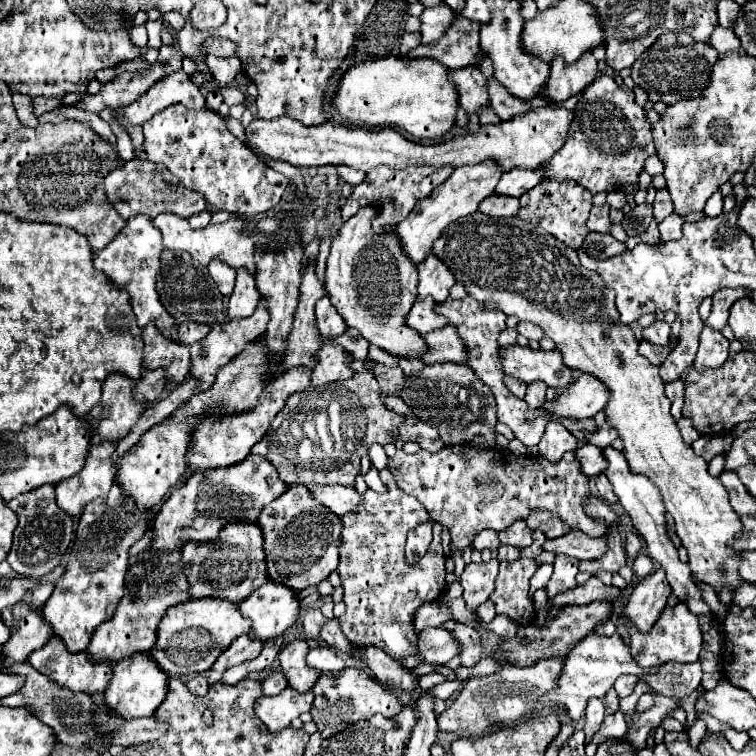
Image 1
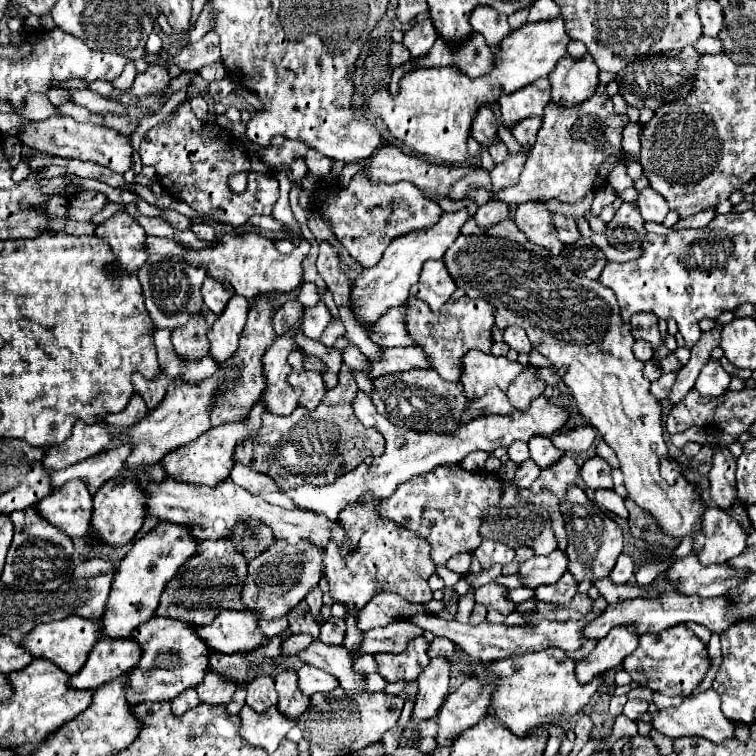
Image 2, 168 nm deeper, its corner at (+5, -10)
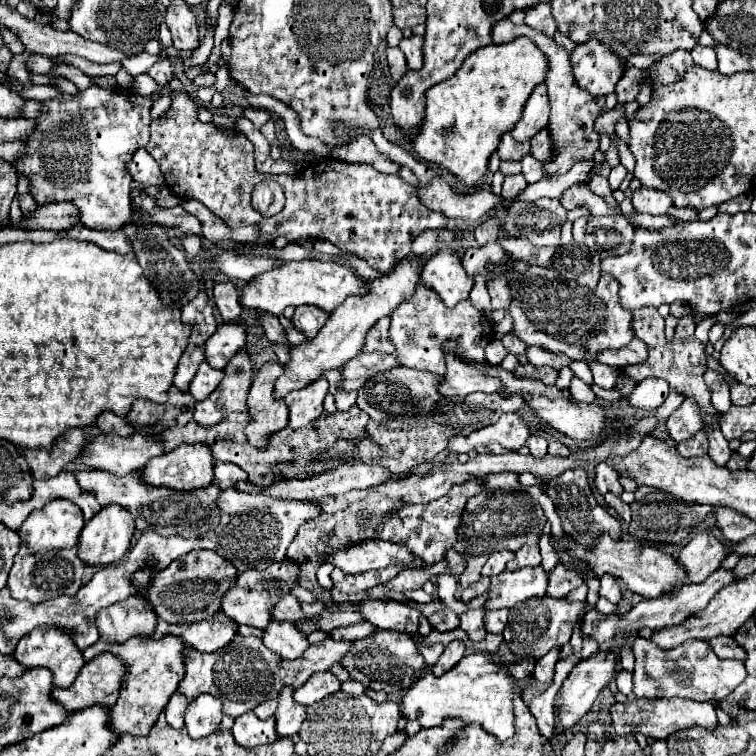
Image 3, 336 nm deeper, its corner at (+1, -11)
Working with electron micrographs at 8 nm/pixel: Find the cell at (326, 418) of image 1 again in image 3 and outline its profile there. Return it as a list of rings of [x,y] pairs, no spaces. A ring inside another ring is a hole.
[[[351,408],[347,412],[333,412],[333,414],[321,414],[319,420],[313,420],[309,426],[303,426],[303,428],[297,428],[297,430],[291,430],[289,426],[275,432],[273,436],[267,438],[267,444],[265,448],[255,448],[249,444],[247,436],[245,436],[245,426],[251,422],[251,416],[247,412],[243,414],[231,414],[227,416],[227,420],[221,420],[219,424],[215,426],[201,426],[197,424],[195,420],[189,420],[185,426],[175,426],[175,428],[167,428],[161,436],[161,442],[165,446],[165,452],[177,448],[179,444],[195,444],[195,442],[207,442],[213,450],[213,456],[217,460],[223,460],[223,462],[233,462],[237,466],[241,466],[247,474],[249,474],[249,480],[257,486],[257,488],[267,488],[267,486],[273,486],[277,482],[283,482],[285,476],[277,472],[277,464],[283,464],[283,462],[291,462],[295,454],[299,456],[311,456],[311,458],[319,458],[321,454],[329,454],[329,450],[335,446],[337,440],[347,440],[347,442],[359,442],[367,436],[367,422],[369,422],[369,416],[361,410],[361,408]]]

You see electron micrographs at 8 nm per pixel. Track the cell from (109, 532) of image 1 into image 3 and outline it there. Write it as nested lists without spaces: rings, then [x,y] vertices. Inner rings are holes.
[[[39,626],[39,628],[31,630],[27,636],[23,636],[23,640],[19,640],[13,656],[27,668],[35,668],[35,666],[49,668],[55,678],[53,682],[59,688],[71,686],[71,682],[77,678],[77,674],[81,672],[81,668],[85,664],[83,652],[73,642],[73,636],[69,636],[63,628],[55,628],[55,626]]]

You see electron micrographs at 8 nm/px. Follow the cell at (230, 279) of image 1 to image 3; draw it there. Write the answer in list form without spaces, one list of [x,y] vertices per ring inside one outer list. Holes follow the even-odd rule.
[[[219,282],[213,288],[213,300],[219,308],[219,314],[223,318],[223,322],[231,322],[237,320],[241,314],[241,302],[239,302],[239,292],[235,288],[235,284],[231,282]]]

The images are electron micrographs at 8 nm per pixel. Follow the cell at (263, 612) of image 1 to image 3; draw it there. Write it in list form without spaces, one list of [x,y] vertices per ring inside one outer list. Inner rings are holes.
[[[215,618],[215,620],[201,620],[199,624],[175,628],[175,624],[157,620],[153,638],[161,638],[165,634],[179,636],[189,648],[195,648],[199,652],[215,652],[227,646],[237,636],[237,622],[227,618]]]

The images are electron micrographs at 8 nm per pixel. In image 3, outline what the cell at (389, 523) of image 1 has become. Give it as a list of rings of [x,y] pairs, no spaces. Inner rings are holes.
[[[397,564],[397,566],[387,566],[383,570],[371,570],[365,574],[345,574],[339,568],[335,568],[331,574],[331,580],[333,580],[335,588],[341,592],[357,593],[367,590],[369,586],[375,586],[379,582],[385,582],[385,580],[397,576],[399,572],[403,572],[403,568],[405,568],[405,564]]]

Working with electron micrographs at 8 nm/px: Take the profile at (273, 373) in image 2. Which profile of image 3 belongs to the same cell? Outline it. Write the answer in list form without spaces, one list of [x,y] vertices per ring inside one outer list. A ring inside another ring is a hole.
[[[265,362],[249,390],[247,406],[253,422],[247,426],[247,438],[257,448],[263,448],[269,434],[285,428],[289,424],[287,404],[275,396],[275,380],[285,372],[279,362]]]

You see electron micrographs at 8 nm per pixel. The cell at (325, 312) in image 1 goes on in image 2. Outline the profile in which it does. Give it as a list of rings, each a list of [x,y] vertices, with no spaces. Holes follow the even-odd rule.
[[[317,303],[313,307],[305,307],[303,311],[303,321],[301,321],[301,331],[309,337],[309,339],[319,339],[321,333],[325,331],[325,327],[331,321],[331,313],[325,307],[325,303]]]

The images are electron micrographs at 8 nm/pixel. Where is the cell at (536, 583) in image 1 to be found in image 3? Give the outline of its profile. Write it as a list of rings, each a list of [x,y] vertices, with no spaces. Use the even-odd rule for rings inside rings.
[[[503,640],[495,654],[463,656],[463,660],[455,664],[455,668],[451,668],[443,676],[425,672],[403,696],[401,712],[407,720],[419,720],[423,728],[439,726],[445,716],[459,716],[463,718],[465,724],[479,722],[487,732],[499,736],[501,742],[509,740],[515,734],[513,698],[517,694],[523,694],[525,690],[523,680],[513,678],[509,672],[509,666],[519,664],[521,660],[523,658],[511,652],[509,644]]]

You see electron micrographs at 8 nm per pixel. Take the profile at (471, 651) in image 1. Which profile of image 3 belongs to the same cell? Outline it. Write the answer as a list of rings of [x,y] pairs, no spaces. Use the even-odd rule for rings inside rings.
[[[431,644],[431,646],[419,646],[419,652],[423,654],[425,658],[425,664],[435,664],[439,660],[439,656],[443,654],[445,650],[445,644]]]

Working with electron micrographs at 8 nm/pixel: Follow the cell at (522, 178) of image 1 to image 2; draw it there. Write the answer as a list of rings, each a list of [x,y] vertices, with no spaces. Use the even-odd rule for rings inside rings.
[[[487,201],[485,205],[479,207],[479,211],[475,213],[475,221],[481,229],[493,227],[495,223],[501,223],[503,219],[509,217],[509,205],[507,203],[499,203],[499,201]]]

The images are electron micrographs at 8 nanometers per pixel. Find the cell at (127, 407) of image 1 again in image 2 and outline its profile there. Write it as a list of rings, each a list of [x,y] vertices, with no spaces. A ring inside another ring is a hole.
[[[75,423],[73,435],[65,443],[57,445],[55,453],[51,453],[51,449],[45,451],[43,467],[47,467],[47,471],[71,467],[71,465],[107,449],[111,445],[111,441],[113,441],[113,437],[105,423],[93,423],[93,425]]]

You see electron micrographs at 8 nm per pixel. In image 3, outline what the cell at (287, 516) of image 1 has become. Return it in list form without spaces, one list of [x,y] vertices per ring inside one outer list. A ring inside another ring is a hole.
[[[289,558],[271,564],[271,568],[263,572],[239,574],[235,588],[231,588],[231,592],[227,592],[227,600],[223,600],[223,614],[229,616],[231,620],[237,620],[237,624],[247,624],[265,630],[273,620],[273,608],[277,600],[287,596],[291,588],[299,584],[299,574],[301,574],[301,564]]]

